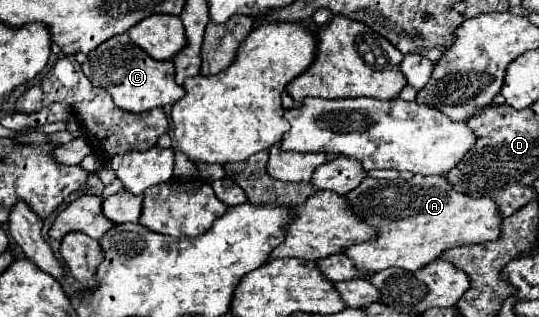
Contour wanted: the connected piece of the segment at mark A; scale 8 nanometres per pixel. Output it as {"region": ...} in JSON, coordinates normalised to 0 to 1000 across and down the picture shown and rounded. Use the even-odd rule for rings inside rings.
{"region":[[[774,549],[763,568],[748,568],[748,562],[733,562],[733,568],[673,562],[673,574],[659,599],[644,606],[640,625],[644,625],[647,650],[655,656],[655,669],[699,726],[696,751],[670,763],[670,770],[659,770],[659,776],[651,776],[636,795],[636,801],[644,801],[647,820],[659,826],[659,845],[666,858],[681,858],[681,864],[685,858],[696,864],[696,858],[714,852],[722,839],[740,839],[748,852],[777,852],[777,845],[785,845],[785,833],[796,833],[800,820],[814,814],[814,801],[826,795],[829,782],[918,757],[918,751],[926,751],[926,732],[929,732],[929,688],[922,675],[915,631],[859,618],[859,612],[844,606],[822,555],[781,555],[781,549]]]}

